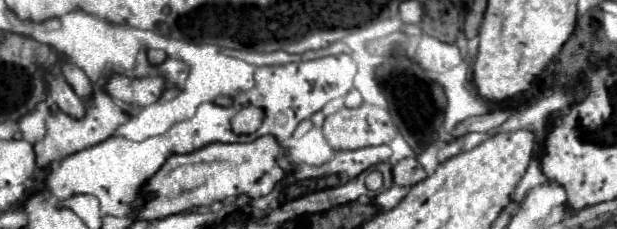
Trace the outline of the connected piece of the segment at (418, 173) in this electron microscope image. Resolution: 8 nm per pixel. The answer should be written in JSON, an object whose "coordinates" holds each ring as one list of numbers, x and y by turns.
{"coordinates":[[414,157,398,161,392,167,392,173,394,173,394,183,402,185,402,187,412,187,426,177,426,171,422,169,422,165]]}

